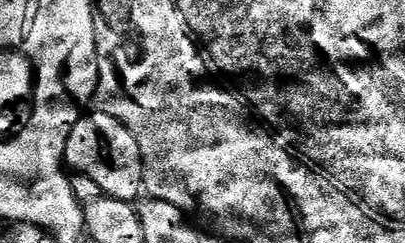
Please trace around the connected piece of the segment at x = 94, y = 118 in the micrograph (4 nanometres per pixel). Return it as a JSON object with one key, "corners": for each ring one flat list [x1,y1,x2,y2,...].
{"corners":[[100,112,82,113,81,119,67,136,65,165,73,174,82,174,99,184,104,197,136,203,145,185,145,165,135,136,115,116]]}

